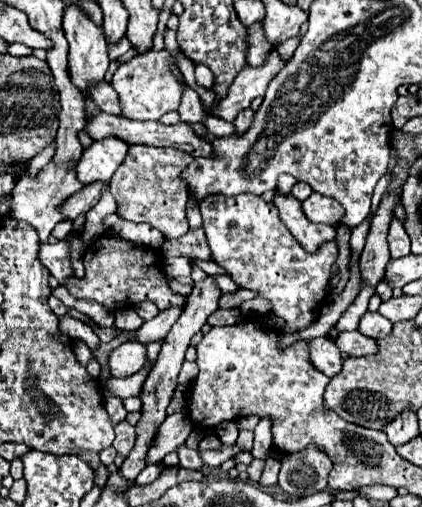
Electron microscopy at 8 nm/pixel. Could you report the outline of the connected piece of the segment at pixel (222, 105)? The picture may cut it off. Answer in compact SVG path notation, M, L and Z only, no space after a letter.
M273 47L271 53L267 53L263 65L259 65L259 67L245 65L237 73L235 81L231 83L231 87L227 91L227 97L223 97L223 101L219 101L217 107L213 107L215 93L209 93L209 89L201 89L199 85L195 85L195 81L191 81L187 85L191 85L199 93L201 103L205 107L211 107L213 115L223 117L227 121L235 121L237 113L247 109L255 97L263 97L265 95L267 85L271 83L271 79L275 79L279 75L279 71L285 65L287 65L287 61L281 57L277 47Z

